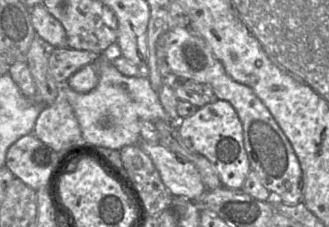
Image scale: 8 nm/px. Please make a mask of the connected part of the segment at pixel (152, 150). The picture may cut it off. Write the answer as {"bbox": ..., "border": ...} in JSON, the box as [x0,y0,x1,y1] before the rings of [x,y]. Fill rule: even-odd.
{"bbox":[138,141,206,201],"border":[[[139,141],[138,145],[151,158],[173,197],[195,201],[206,192],[199,170],[192,162],[161,144]]]}

